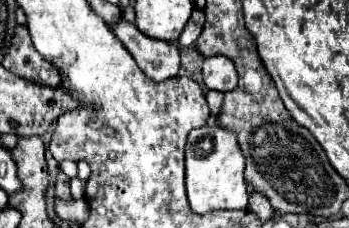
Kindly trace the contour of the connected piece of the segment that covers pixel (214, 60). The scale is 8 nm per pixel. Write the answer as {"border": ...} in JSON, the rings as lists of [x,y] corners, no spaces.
{"border":[[[225,55],[207,57],[203,63],[203,81],[209,89],[215,89],[215,91],[227,93],[235,89],[237,87],[235,63]]]}

